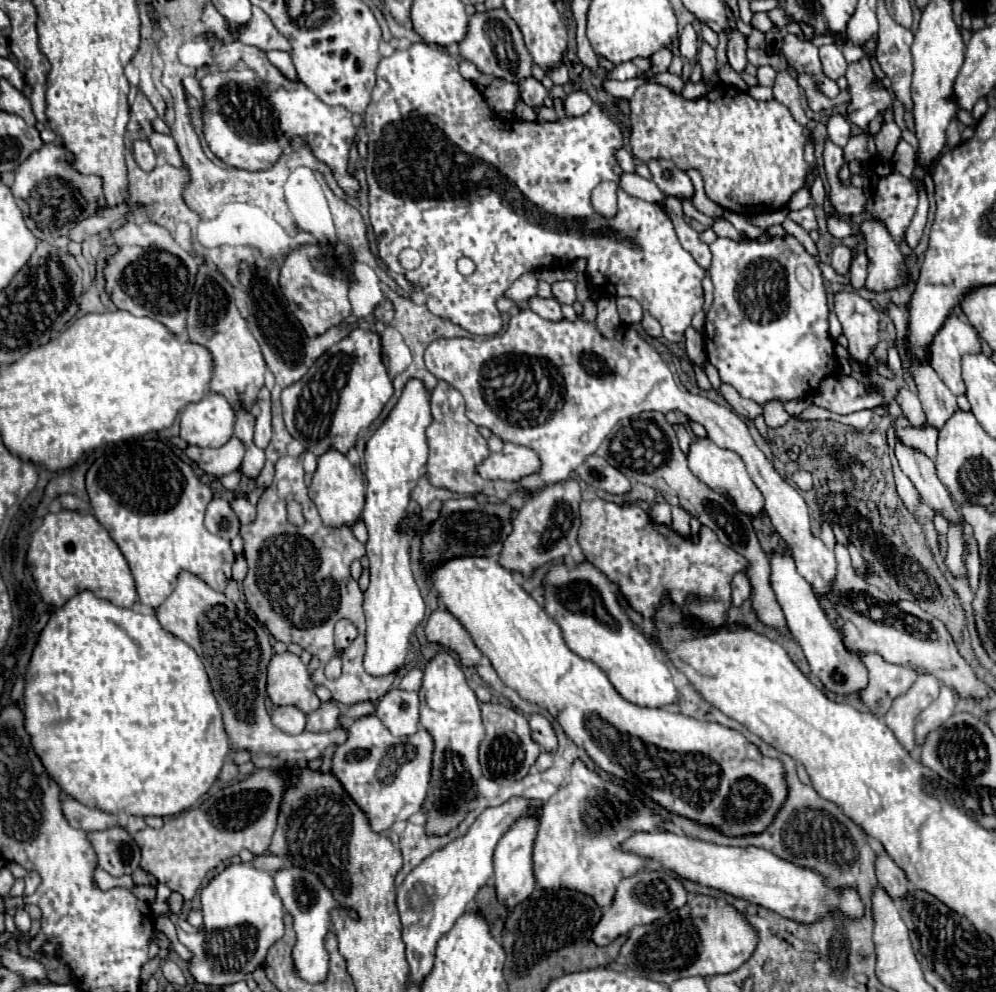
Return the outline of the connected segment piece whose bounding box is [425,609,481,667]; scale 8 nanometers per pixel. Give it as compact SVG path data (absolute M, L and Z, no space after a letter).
M437 609L429 617L425 633L427 633L429 641L435 641L435 643L443 645L445 649L455 651L465 667L479 663L481 651L475 647L469 633L463 629L463 625L449 611Z

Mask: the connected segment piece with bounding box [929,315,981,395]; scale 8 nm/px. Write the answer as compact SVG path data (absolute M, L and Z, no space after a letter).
M957 315L945 319L945 327L933 337L933 347L929 347L929 365L937 371L943 383L955 393L965 393L965 383L961 379L961 357L967 353L979 353L977 331Z

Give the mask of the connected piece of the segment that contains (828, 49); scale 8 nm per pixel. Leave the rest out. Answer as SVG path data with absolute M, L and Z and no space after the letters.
M821 45L819 47L819 57L821 57L821 65L823 65L823 71L829 79L839 79L845 75L845 69L847 69L847 61L843 57L843 53L833 45Z

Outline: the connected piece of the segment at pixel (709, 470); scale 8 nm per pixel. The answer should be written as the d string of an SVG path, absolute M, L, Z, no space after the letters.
M709 437L705 439L695 439L689 445L689 453L687 453L687 461L689 461L689 469L703 481L707 483L713 491L733 499L735 507L751 517L759 515L763 511L763 495L761 491L755 487L755 483L749 479L747 471L745 471L745 463L741 463L741 457L735 451L729 451L725 447L717 447Z

